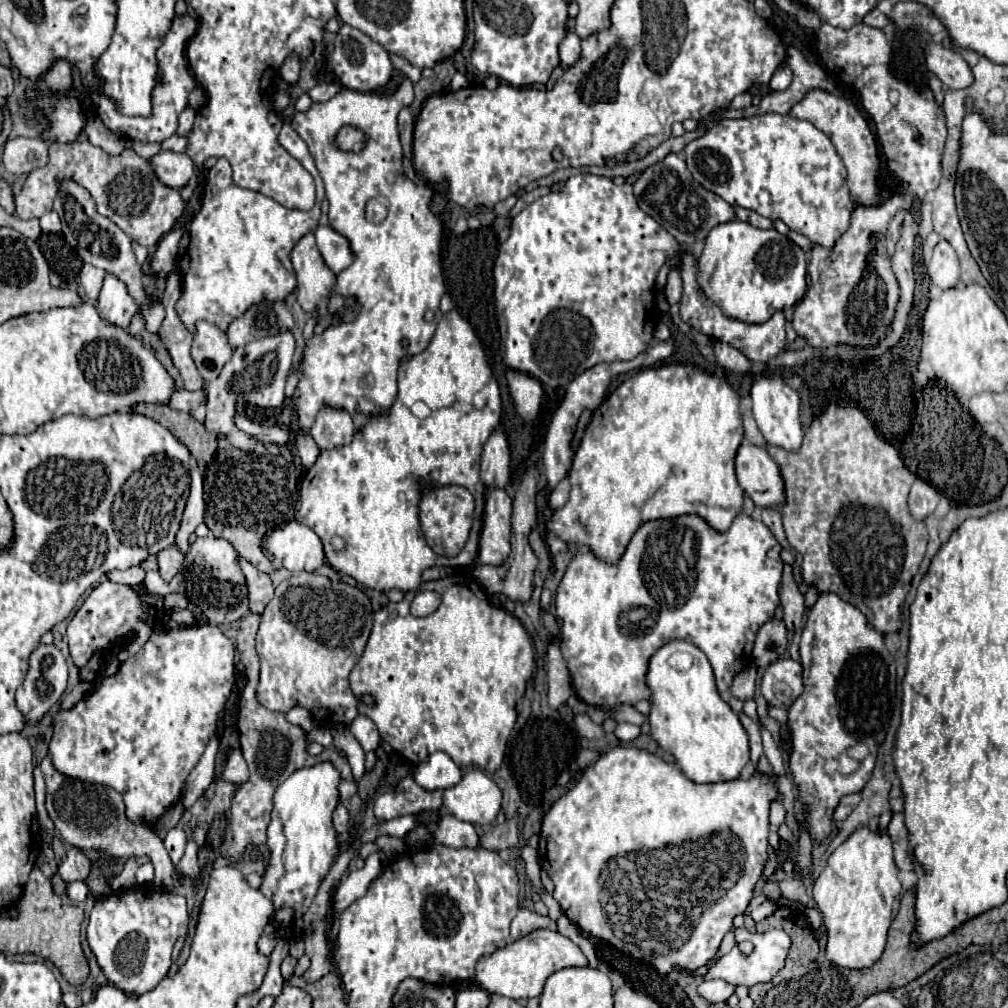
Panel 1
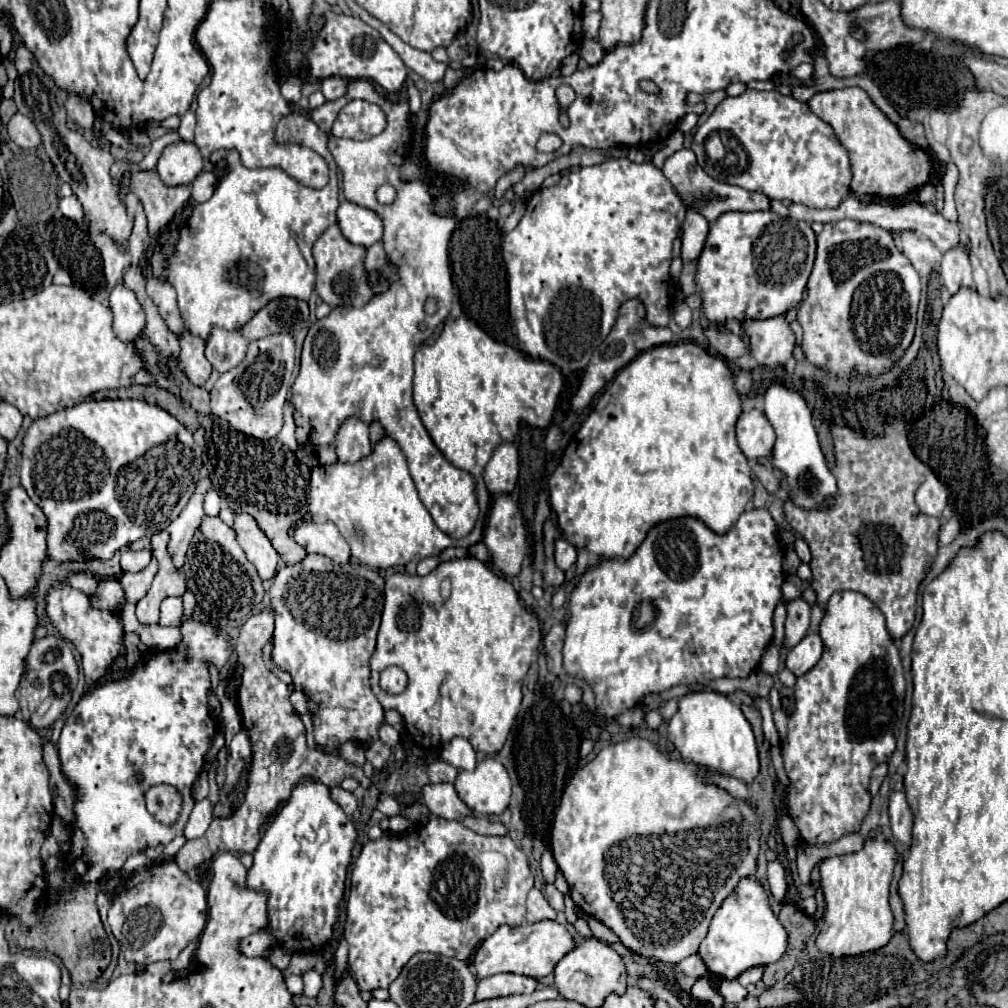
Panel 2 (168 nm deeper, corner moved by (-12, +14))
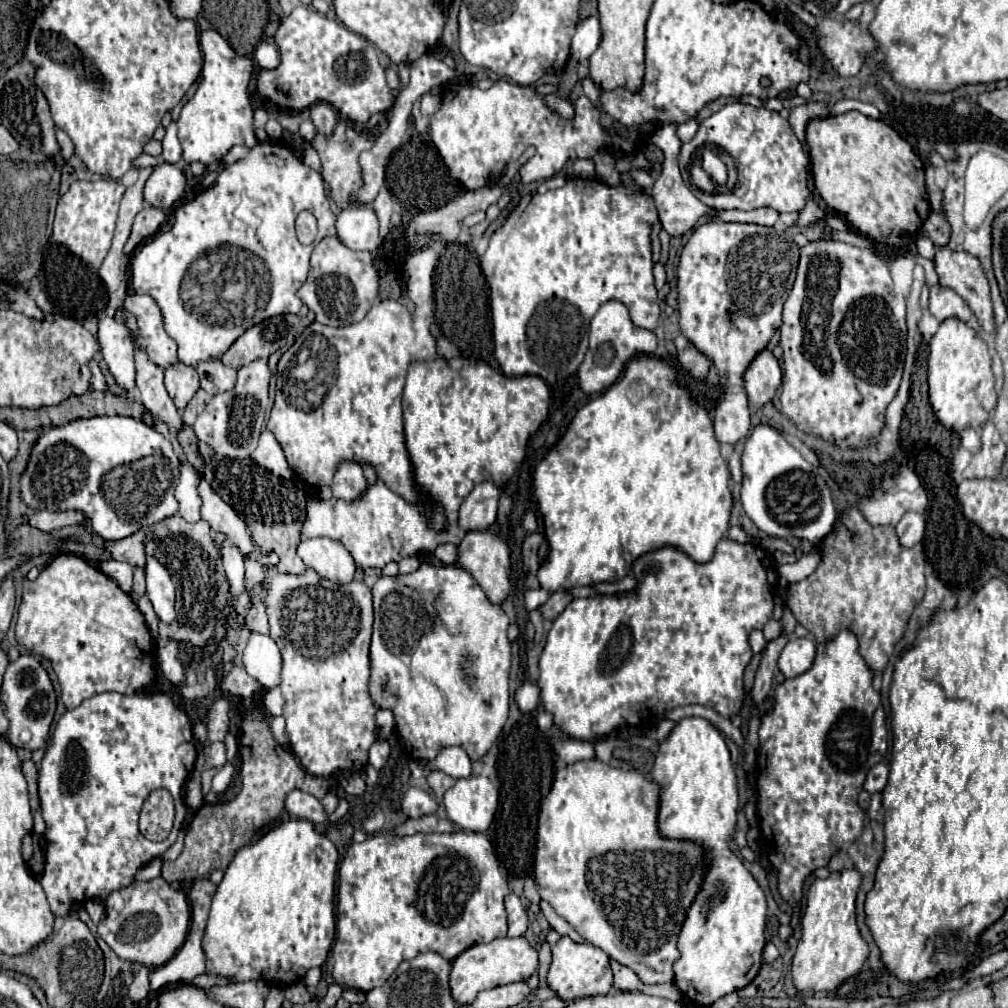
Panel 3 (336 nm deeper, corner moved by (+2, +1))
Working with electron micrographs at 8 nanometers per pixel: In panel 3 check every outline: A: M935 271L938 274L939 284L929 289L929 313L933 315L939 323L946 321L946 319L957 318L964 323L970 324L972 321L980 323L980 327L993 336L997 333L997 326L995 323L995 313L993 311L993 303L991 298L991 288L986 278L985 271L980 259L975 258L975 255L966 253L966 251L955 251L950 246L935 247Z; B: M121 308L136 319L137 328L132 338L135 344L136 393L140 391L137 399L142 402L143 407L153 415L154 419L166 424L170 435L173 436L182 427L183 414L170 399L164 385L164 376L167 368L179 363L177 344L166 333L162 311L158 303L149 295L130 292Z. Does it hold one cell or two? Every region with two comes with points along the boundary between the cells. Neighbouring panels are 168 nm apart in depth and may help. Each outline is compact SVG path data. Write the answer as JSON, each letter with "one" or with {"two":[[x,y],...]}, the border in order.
{"A":{"two":[[939,284],[951,288],[967,304],[974,320]]},"B":{"two":[[135,348],[141,348],[153,362],[164,370]]}}

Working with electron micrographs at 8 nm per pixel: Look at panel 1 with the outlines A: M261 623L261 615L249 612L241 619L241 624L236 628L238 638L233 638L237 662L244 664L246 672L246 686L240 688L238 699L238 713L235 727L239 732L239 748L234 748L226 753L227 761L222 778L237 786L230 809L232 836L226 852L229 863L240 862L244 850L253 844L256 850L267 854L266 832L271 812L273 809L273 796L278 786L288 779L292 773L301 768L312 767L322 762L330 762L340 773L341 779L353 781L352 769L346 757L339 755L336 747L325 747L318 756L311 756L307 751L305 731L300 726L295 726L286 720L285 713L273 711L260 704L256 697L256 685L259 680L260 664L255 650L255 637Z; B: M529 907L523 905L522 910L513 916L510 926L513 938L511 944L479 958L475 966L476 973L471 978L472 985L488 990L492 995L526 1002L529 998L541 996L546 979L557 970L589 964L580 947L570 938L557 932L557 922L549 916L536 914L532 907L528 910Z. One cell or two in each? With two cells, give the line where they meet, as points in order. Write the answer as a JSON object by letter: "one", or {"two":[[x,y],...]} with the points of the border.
{"A":{"two":[[239,746],[248,770],[248,776],[237,786]]},"B":{"two":[[556,931],[540,928],[530,931],[513,941]]}}

